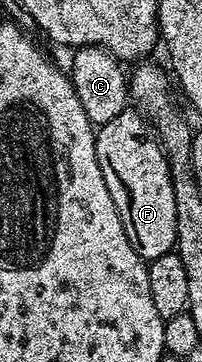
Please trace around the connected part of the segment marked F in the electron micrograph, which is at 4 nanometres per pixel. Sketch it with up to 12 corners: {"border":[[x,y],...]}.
{"border":[[122,111],[96,130],[109,197],[144,261],[172,254],[177,205],[158,139]]}

